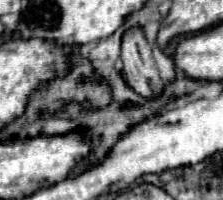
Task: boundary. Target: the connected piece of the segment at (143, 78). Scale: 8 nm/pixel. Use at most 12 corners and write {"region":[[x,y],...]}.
{"region":[[141,26],[127,28],[121,60],[127,84],[155,98],[165,80]]}

